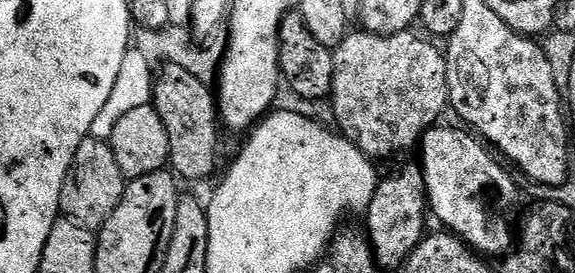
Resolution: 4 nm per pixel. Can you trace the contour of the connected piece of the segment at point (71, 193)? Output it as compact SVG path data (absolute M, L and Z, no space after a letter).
M91 137L84 139L82 145L78 145L78 153L74 153L74 161L66 173L66 181L62 185L62 193L60 194L61 212L67 218L73 219L78 225L89 229L99 229L104 226L104 223L110 217L110 213L114 213L114 209L118 209L118 205L124 196L125 186L126 180L122 169L118 169L118 161L112 152L111 142Z

